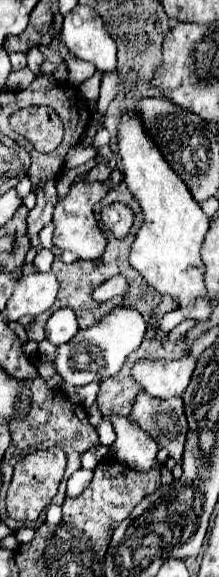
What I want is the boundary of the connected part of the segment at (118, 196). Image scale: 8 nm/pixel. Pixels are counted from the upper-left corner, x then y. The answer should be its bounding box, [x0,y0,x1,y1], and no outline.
[94,181,143,222]

